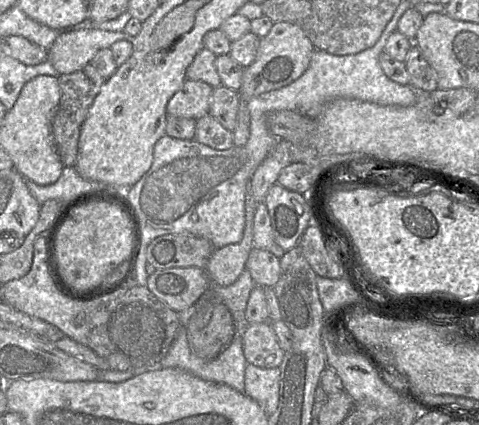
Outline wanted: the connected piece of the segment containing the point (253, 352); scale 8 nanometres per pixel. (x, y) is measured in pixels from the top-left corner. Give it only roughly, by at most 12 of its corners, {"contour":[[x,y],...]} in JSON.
{"contour":[[270,321],[248,324],[247,363],[280,366],[285,351]]}

